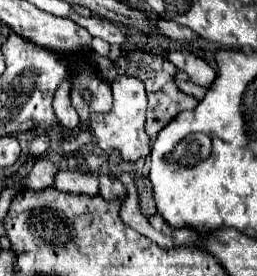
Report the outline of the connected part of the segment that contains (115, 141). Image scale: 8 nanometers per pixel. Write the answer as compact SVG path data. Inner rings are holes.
M119 75L113 83L113 107L109 113L91 114L91 133L99 149L117 149L121 153L121 159L127 163L135 163L151 153L151 139L147 139L145 133L145 111L147 111L147 95L145 87L137 77L131 75Z

